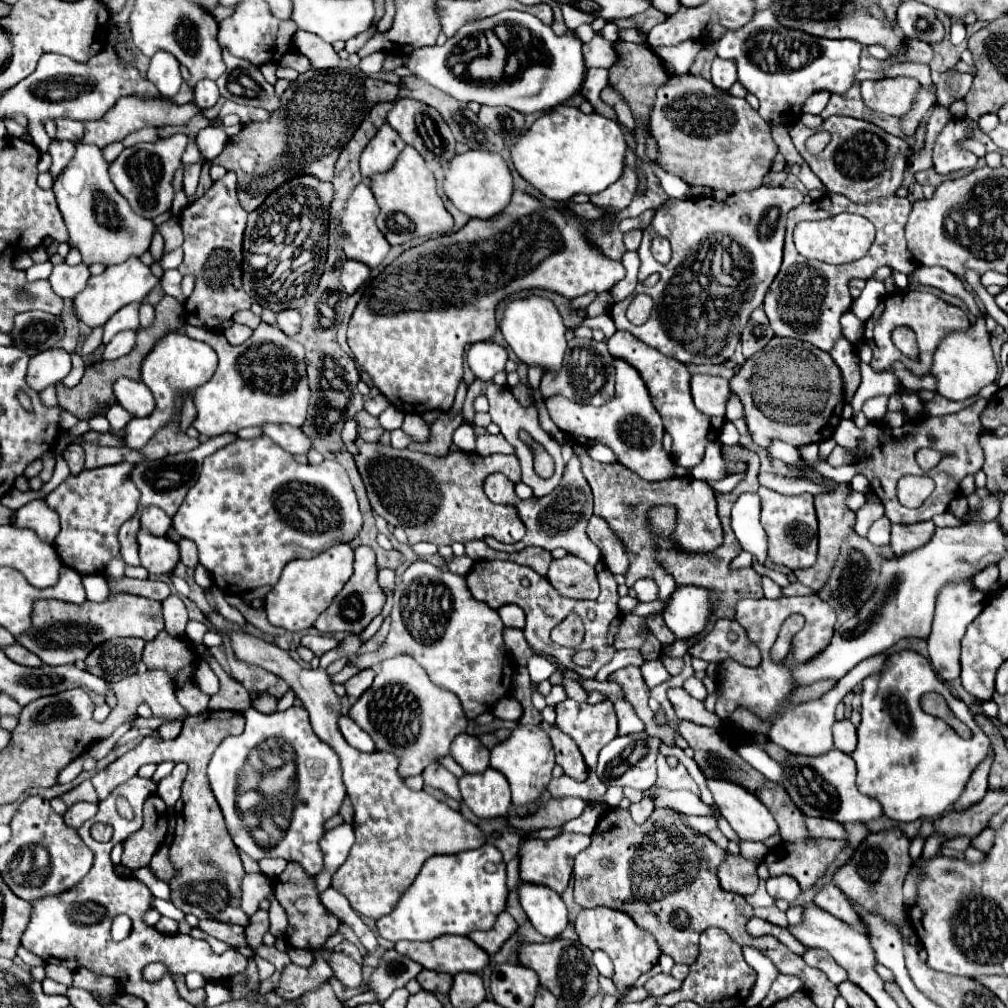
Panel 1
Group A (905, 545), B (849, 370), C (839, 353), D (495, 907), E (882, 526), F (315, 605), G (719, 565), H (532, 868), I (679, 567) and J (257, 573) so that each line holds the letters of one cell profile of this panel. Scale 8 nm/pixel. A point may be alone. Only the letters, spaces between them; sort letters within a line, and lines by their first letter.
A
B C
D
E
F
G I
H
J

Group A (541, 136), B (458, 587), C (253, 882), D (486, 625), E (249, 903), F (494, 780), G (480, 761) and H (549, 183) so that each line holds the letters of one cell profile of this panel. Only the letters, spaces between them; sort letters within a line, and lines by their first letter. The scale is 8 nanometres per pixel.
A H
B D
C E
F
G

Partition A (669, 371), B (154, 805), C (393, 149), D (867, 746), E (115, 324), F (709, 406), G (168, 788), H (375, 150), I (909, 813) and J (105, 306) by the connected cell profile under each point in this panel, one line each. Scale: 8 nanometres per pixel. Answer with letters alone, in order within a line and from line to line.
A
B
C H
D I
E
F
G
J

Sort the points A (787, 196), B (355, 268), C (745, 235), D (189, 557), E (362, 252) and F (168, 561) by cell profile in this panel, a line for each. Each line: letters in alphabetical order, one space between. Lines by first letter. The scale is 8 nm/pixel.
A C
B
D
E
F

